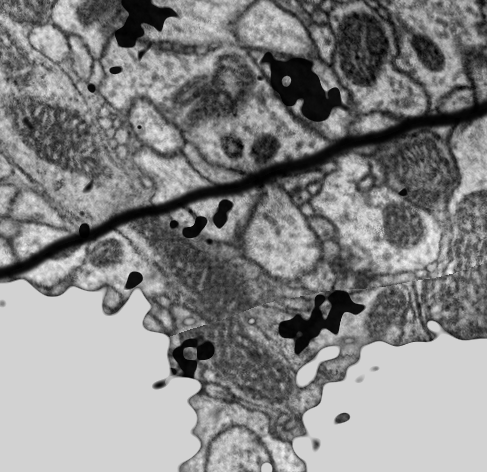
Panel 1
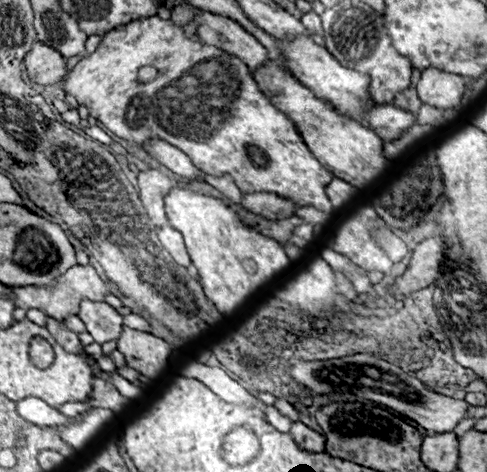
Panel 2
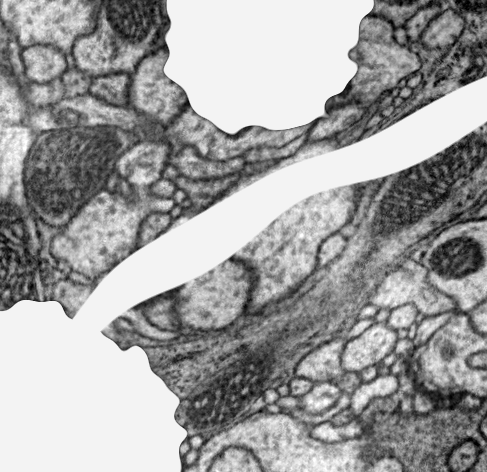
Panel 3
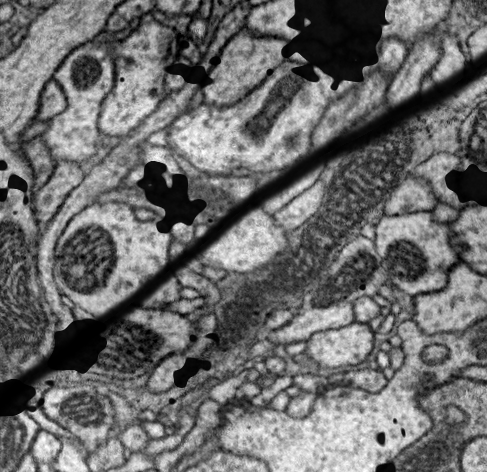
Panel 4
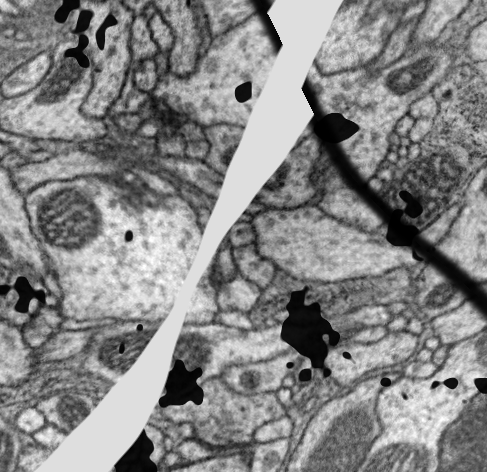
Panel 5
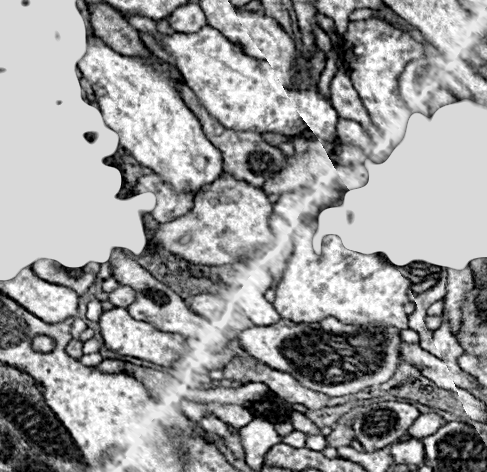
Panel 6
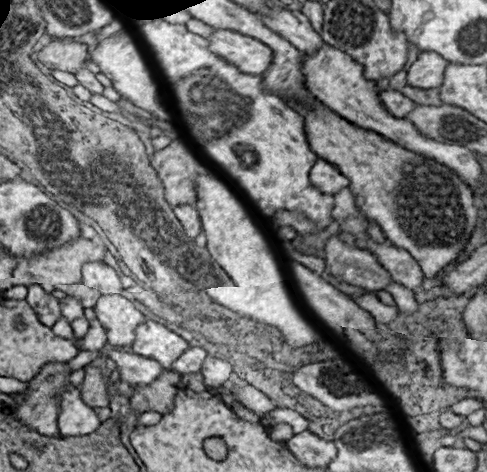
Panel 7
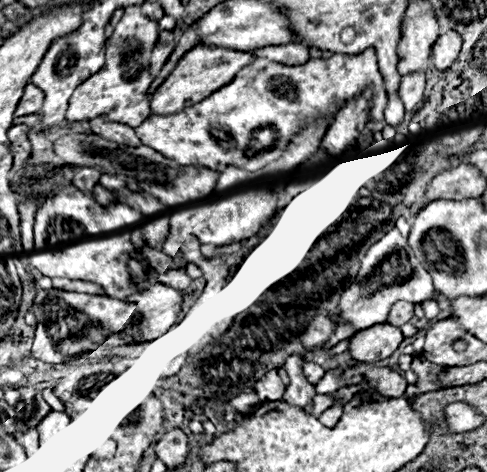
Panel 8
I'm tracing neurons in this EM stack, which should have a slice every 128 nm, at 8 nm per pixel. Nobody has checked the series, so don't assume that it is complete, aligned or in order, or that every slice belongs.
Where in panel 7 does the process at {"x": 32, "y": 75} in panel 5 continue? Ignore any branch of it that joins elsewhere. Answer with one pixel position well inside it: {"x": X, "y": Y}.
{"x": 427, "y": 73}

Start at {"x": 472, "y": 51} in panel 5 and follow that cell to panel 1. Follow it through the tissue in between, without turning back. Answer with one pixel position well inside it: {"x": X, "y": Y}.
{"x": 45, "y": 38}

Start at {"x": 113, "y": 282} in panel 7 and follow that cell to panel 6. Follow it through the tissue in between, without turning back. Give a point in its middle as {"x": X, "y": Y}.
{"x": 122, "y": 297}

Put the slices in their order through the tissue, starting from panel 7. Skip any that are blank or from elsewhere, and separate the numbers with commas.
7, 2, 3, 1, 8, 4, 6, 5

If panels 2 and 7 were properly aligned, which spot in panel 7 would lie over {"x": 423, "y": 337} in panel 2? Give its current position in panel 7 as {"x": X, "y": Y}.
{"x": 401, "y": 361}

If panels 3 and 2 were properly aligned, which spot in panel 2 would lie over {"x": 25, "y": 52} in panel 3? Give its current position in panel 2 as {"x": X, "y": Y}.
{"x": 466, "y": 86}

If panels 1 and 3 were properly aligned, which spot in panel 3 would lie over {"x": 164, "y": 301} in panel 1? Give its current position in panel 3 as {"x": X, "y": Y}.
{"x": 343, "y": 332}

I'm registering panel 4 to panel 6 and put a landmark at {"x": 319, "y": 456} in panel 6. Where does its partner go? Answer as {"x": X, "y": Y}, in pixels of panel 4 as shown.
{"x": 141, "y": 447}

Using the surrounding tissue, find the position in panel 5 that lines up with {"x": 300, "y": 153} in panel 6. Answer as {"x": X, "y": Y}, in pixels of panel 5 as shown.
{"x": 177, "y": 150}

